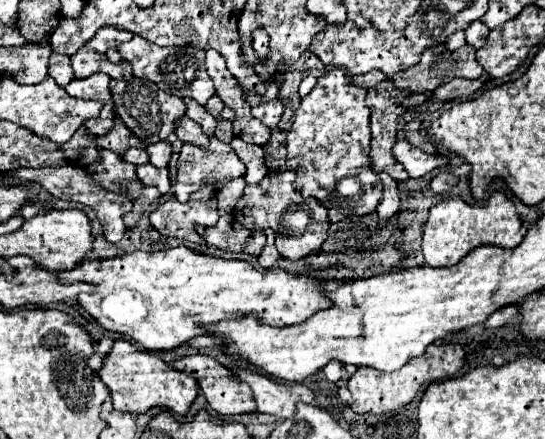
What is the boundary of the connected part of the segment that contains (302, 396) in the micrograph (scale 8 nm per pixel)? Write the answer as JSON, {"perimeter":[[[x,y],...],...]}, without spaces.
{"perimeter":[[[241,368],[233,376],[251,386],[257,412],[273,414],[277,418],[291,418],[297,402],[313,402],[313,392],[299,382],[273,382],[265,374],[257,374],[249,368]]]}

